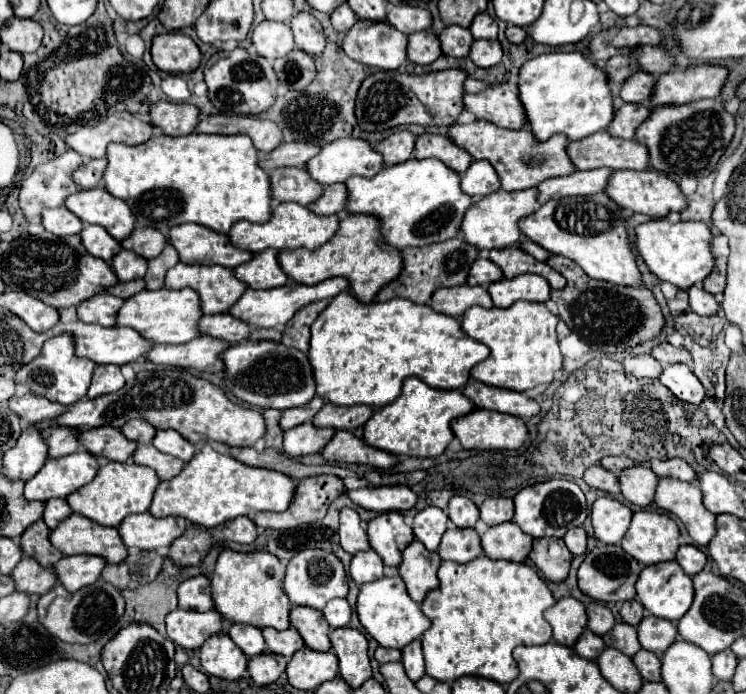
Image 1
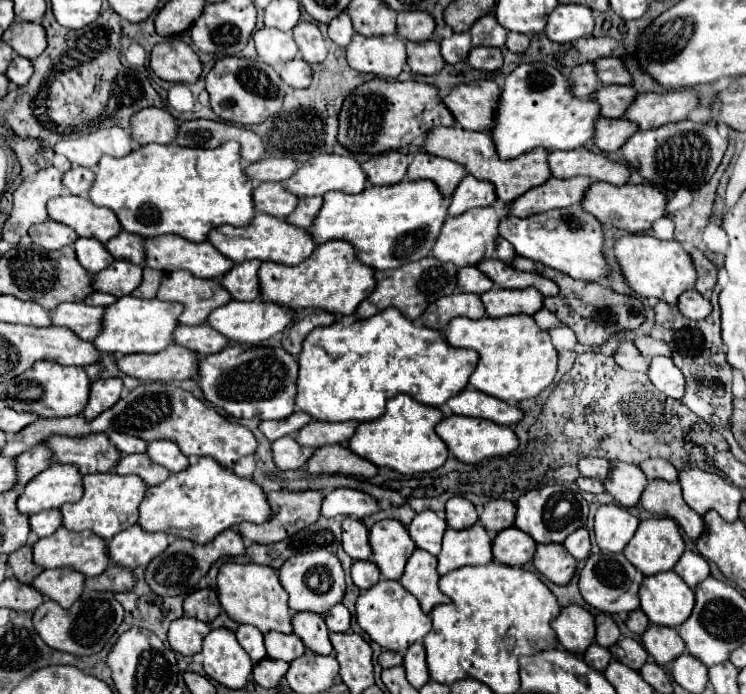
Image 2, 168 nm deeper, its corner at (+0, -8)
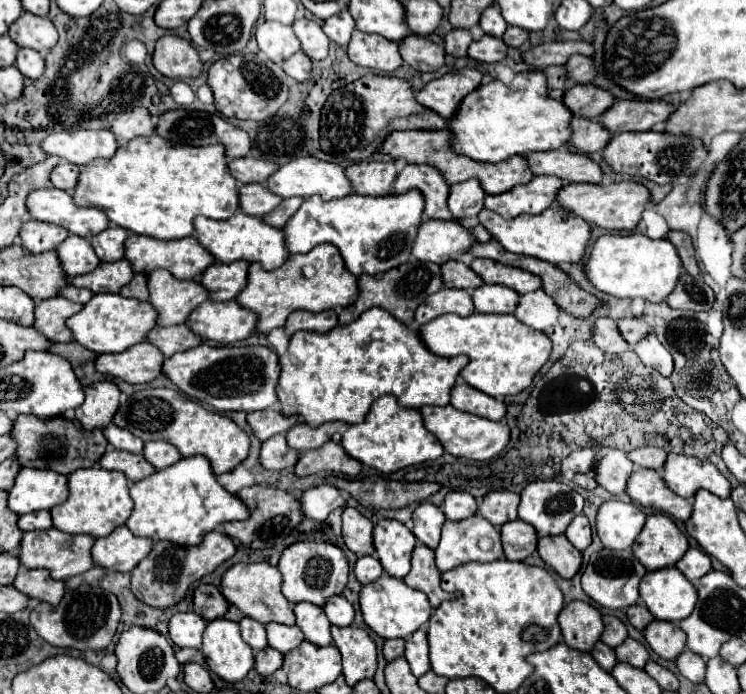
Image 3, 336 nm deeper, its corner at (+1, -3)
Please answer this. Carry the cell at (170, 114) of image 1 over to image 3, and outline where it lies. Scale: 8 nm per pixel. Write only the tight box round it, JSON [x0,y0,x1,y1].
[111,107,155,145]

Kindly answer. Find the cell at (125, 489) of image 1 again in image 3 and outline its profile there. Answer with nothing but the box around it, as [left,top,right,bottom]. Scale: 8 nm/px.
[51,467,133,537]

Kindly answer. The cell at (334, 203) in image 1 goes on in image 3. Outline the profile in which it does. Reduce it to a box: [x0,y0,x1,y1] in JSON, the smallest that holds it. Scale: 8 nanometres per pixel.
[263,197,305,227]

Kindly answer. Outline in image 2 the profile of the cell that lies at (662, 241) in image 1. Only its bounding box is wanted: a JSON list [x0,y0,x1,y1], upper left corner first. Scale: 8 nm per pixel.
[614,234,696,304]

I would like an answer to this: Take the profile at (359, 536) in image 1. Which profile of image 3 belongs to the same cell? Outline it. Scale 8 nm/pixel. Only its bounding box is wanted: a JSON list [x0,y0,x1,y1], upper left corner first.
[343,507,375,557]

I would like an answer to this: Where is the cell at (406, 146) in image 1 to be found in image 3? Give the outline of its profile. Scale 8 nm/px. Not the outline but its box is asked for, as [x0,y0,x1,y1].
[345,159,397,195]

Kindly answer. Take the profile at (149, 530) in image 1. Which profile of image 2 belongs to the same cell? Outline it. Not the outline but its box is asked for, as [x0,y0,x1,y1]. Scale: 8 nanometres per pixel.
[108,524,168,568]

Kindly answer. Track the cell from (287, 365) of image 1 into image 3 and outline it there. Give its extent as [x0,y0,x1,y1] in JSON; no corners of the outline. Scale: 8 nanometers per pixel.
[163,345,279,411]

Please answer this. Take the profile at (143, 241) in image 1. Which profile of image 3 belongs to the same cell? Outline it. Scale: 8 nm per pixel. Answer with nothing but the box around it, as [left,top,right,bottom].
[89,227,127,261]

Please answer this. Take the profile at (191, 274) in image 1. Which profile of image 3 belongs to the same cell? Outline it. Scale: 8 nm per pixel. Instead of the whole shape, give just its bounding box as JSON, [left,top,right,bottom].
[149,269,209,325]

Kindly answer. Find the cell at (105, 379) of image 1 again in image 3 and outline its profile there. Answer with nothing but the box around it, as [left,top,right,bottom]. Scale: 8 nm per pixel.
[75,381,119,429]

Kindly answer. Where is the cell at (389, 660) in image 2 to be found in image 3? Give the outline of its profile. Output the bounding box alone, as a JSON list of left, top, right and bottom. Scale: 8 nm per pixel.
[383,639,405,661]

